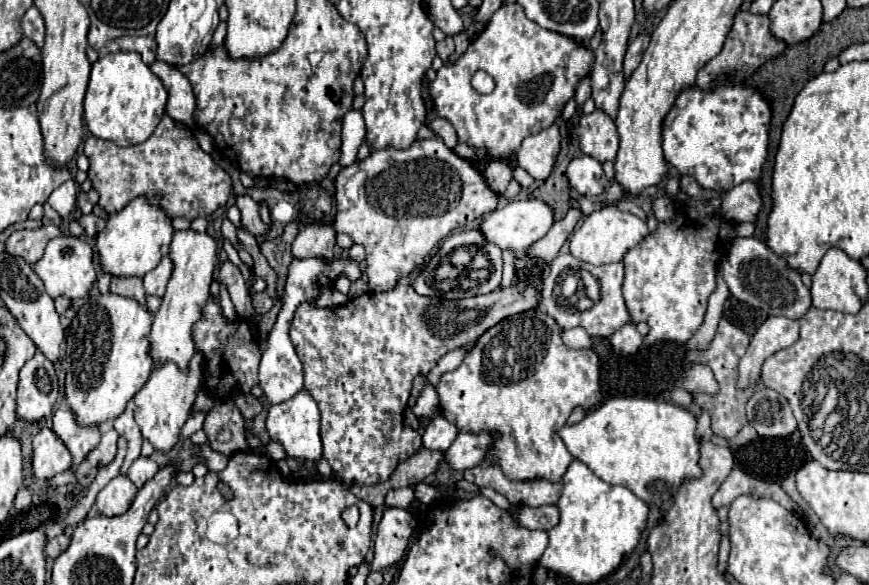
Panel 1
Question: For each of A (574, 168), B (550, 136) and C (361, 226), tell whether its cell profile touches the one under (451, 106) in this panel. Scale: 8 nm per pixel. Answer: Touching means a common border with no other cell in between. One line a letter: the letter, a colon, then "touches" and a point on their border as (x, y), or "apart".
A: apart
B: touches (533, 133)
C: touches (488, 184)

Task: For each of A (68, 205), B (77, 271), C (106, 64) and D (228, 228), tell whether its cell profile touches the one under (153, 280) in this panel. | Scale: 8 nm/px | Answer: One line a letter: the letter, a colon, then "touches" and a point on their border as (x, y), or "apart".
A: apart
B: apart
C: apart
D: apart

